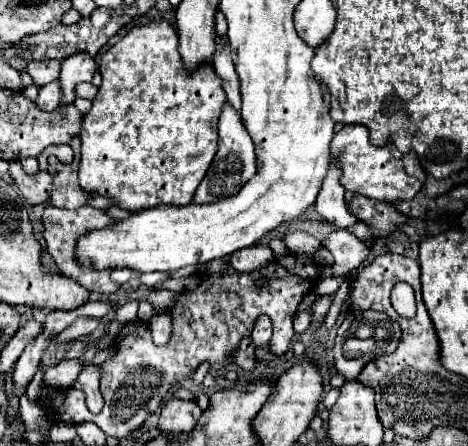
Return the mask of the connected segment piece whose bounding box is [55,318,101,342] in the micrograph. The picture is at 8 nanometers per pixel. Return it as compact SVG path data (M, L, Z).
M79 318L71 328L65 328L55 340L57 342L67 342L67 340L75 340L81 336L89 336L95 326L101 326L101 318Z

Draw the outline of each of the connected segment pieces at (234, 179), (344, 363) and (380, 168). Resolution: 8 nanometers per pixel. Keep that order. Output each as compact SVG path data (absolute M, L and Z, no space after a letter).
M225 104L223 114L219 118L219 150L215 154L215 160L211 162L211 168L207 170L203 182L199 184L193 202L195 204L209 204L215 202L217 198L223 196L231 196L237 194L243 184L247 184L247 180L255 174L255 148L253 148L253 140L247 134L247 130L243 128L241 118L235 114L235 110Z
M335 350L335 366L337 366L337 370L347 378L347 380L355 380L357 376L359 376L359 372L365 368L365 360L363 358L355 358L355 360L351 360L351 358L345 358L343 354L339 354L337 350Z
M349 124L343 126L331 142L331 162L339 164L343 168L341 176L341 186L349 192L363 194L375 200L385 200L385 202L395 202L395 200L411 200L423 184L425 184L425 170L421 168L421 163L415 152L399 152L393 148L393 142L387 142L385 146L373 146L367 138L367 128L359 124Z

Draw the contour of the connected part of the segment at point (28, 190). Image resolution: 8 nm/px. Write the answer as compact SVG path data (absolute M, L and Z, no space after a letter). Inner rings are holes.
M11 162L9 164L9 174L15 180L23 198L31 206L37 206L37 204L43 204L45 200L49 200L49 194L51 194L51 176L49 176L49 172L39 172L35 176L27 176L21 170L19 162Z

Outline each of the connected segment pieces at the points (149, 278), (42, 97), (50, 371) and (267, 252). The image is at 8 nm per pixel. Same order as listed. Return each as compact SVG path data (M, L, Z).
M151 272L151 273L144 273L141 276L141 283L148 287L153 287L155 284L165 281L169 279L170 273L168 272Z
M53 80L49 84L45 84L43 88L39 88L39 96L37 96L37 106L45 112L53 112L59 108L61 104L61 84L59 80Z
M61 360L57 366L47 368L45 384L57 386L57 388L67 388L77 380L77 376L83 368L85 368L85 364L81 360Z
M255 244L251 248L243 248L235 254L231 254L229 266L235 272L247 274L247 272L253 272L253 270L259 270L259 268L267 266L271 260L273 260L271 248L267 244Z

